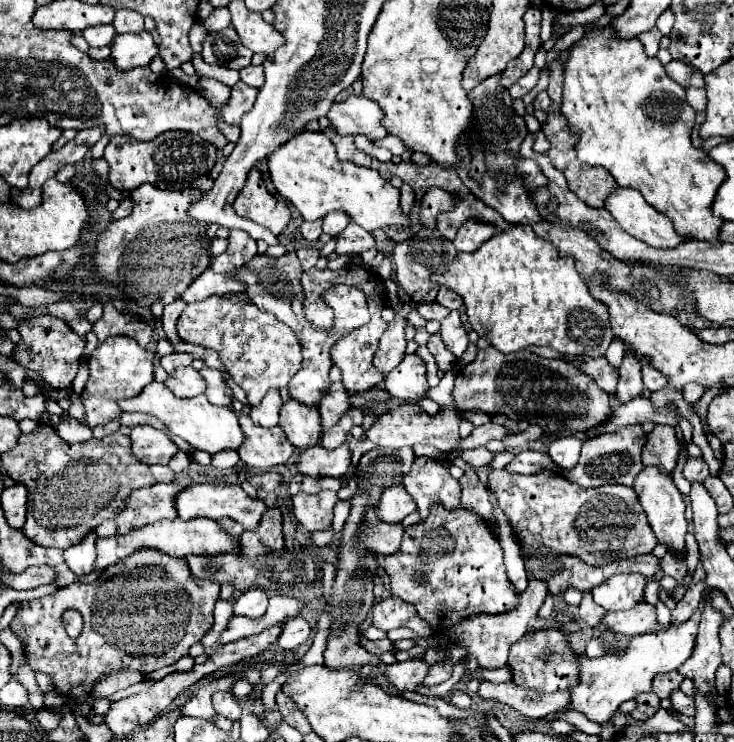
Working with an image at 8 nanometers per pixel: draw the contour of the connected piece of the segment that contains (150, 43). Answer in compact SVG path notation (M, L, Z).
M148 31L116 35L112 41L112 61L118 71L130 71L134 67L148 65L158 55L158 47Z

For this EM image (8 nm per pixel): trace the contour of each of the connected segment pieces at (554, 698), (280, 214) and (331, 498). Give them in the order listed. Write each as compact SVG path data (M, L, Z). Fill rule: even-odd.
M482 679L476 693L480 699L510 705L530 719L542 719L548 713L564 709L570 703L570 691L558 691L558 693L538 697L536 693L530 693L530 691L518 687L514 681L498 685L498 683Z
M252 169L246 181L244 191L234 201L236 215L250 219L266 229L270 229L276 237L282 233L282 229L290 221L290 209L288 203L282 199L276 199L262 179L262 173L258 169Z
M320 491L316 495L298 493L292 497L292 511L304 529L324 531L332 525L332 511L338 501L336 491Z

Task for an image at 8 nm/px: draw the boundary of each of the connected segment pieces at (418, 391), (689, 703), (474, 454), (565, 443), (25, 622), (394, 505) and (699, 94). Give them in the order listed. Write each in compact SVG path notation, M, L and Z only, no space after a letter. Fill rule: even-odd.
M406 355L402 363L392 369L384 385L392 397L398 397L402 401L420 401L426 397L428 381L426 381L426 365L416 355Z
M680 689L678 691L674 691L672 693L672 705L674 705L674 709L678 711L678 713L682 713L682 715L694 715L694 699L692 697L688 697L688 695L684 695Z
M478 447L478 449L470 449L470 451L462 451L460 455L470 467L480 469L480 467L490 467L494 453L490 453L486 447Z
M566 435L566 437L558 437L550 443L550 457L554 459L554 463L562 469L572 469L578 463L580 457L580 449L582 449L582 439L574 437L574 435Z
M140 549L104 569L98 585L72 583L56 595L22 603L10 629L22 641L32 671L48 673L56 691L76 701L76 697L90 695L106 671L138 669L150 673L176 663L212 627L216 601L218 583L194 581L184 559ZM66 609L78 609L84 617L82 635L76 639L64 635L60 617Z
M394 485L384 489L380 505L378 505L378 515L386 523L400 523L406 515L416 511L416 503L412 503L412 497L406 493L404 485Z
M686 89L686 93L688 93L688 103L696 111L704 111L706 109L706 91L704 89Z

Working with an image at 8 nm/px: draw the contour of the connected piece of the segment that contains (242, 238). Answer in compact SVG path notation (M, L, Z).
M230 231L230 237L228 237L230 245L228 245L228 251L218 255L212 263L212 271L214 273L232 273L232 271L240 271L248 265L250 259L256 257L256 241L244 233L244 231Z

